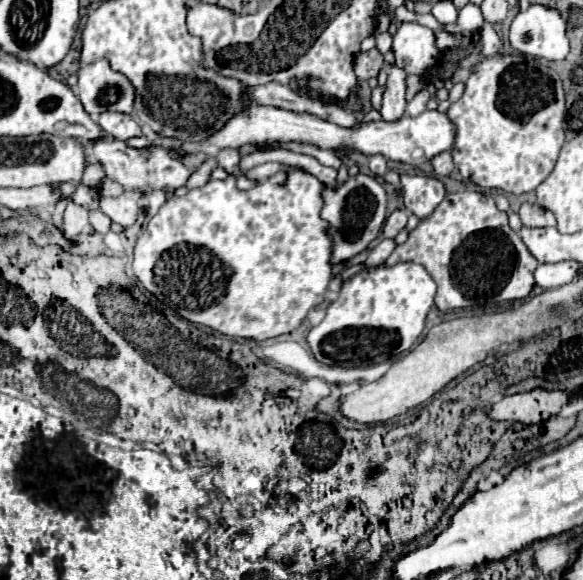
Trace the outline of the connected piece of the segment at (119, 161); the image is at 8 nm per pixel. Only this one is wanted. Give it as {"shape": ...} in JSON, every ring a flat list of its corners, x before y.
{"shape":[[102,134,96,140,88,140,86,146,92,152,92,158,100,162,106,170,106,176,118,184,124,186,124,190,140,192,140,194,150,194,158,188,182,188,192,174,182,162,174,162,170,154,162,154,162,150,154,150,154,154,138,154,138,150,130,150,126,142,116,140,112,136]]}

